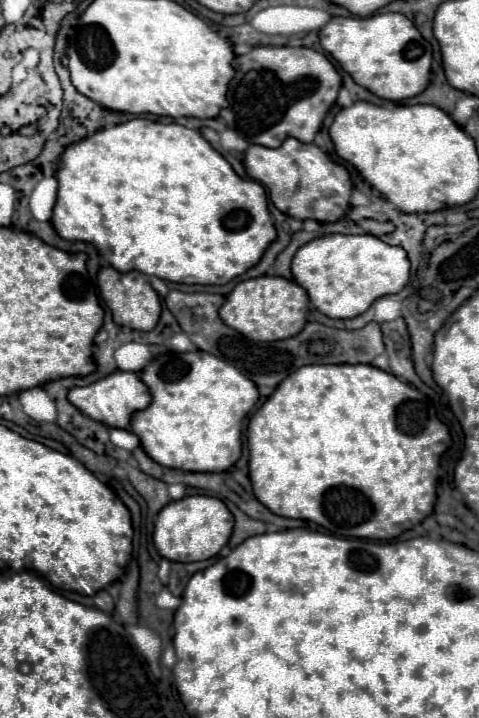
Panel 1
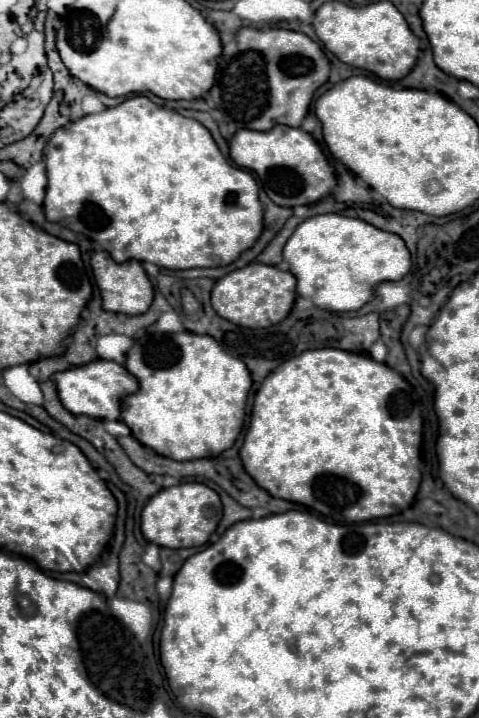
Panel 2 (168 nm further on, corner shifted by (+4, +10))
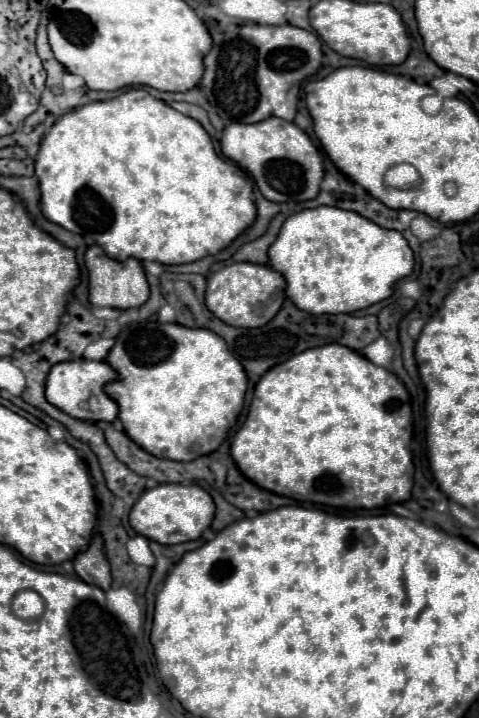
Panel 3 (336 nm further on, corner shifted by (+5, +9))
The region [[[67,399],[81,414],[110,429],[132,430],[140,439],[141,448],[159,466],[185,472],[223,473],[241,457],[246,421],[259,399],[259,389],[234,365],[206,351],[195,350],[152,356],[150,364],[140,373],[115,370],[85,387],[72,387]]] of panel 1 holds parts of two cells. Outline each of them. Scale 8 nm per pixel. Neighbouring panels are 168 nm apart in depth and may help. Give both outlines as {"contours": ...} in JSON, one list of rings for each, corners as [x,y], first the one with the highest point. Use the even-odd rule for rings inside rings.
{"contours":[[[[202,350],[152,356],[150,364],[139,376],[148,387],[151,403],[146,409],[132,414],[129,430],[137,435],[141,448],[155,463],[171,470],[209,473],[223,473],[237,463],[242,454],[246,421],[259,399],[259,389],[254,382],[234,365]]],[[[115,370],[108,376],[94,381],[85,387],[72,387],[67,393],[67,399],[84,414],[94,421],[103,423],[111,428],[129,428],[132,414],[146,409],[151,403],[148,387],[140,379],[139,373]]]]}

